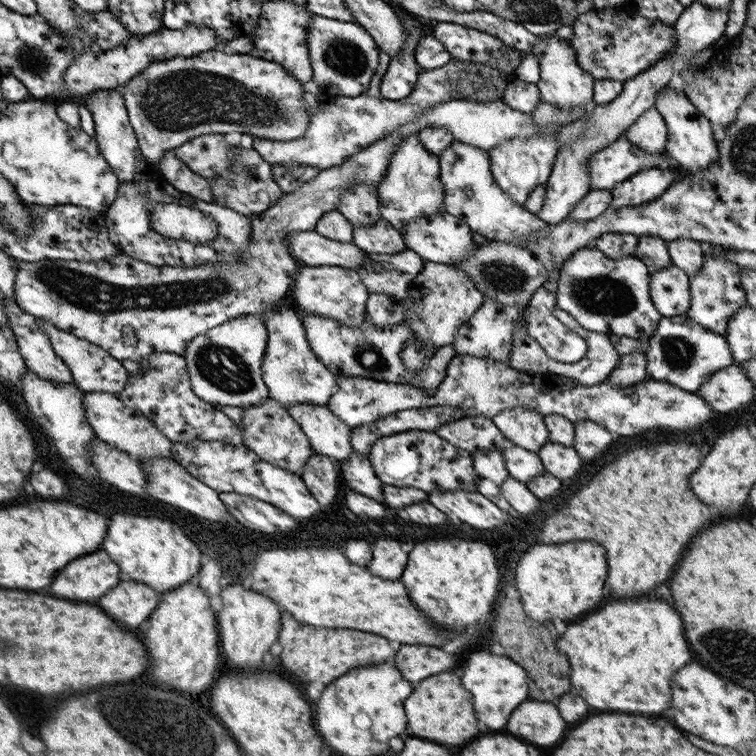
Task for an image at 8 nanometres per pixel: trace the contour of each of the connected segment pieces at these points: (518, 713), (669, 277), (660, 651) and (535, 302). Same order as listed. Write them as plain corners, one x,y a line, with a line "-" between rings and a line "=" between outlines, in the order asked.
527,698
509,716
506,722
507,730
517,736
519,740
525,740
529,744
537,746
551,746
557,740
563,738
567,724
561,720
556,706
545,701
534,701
=
673,263
649,273
649,300
663,316
686,314
689,308
688,276
=
645,596
637,600
605,600
595,612
569,624
556,642
556,649
565,654
571,668
571,692
581,696
591,708
625,714
657,714
667,708
671,674
691,660
679,614
669,610
669,606
661,600
651,600
=
539,287
529,299
526,311
527,334
554,361
577,362
587,350
585,341
561,324
553,315
554,293

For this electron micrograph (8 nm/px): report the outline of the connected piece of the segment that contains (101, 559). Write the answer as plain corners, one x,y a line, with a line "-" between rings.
97,550
79,560
71,560
49,584
53,596
67,600
93,602
119,582
119,568
105,552

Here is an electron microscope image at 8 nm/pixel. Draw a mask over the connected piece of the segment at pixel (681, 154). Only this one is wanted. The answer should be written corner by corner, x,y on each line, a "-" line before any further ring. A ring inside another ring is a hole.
667,84
664,87
659,87
657,89
654,96
653,107
661,115
667,129
665,148
671,163
679,164
681,168
688,171
691,170
691,168
694,168
694,170
697,170
696,172
699,172
711,163
716,163
716,156
718,155
716,140
713,140
709,121
688,101
687,98
675,90
674,84

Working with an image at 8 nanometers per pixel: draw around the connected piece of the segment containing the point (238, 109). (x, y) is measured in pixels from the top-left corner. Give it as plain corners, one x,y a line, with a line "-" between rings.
214,48
197,56
175,56
169,60
149,62
149,66
122,84
122,97
129,124
138,141
138,151
154,166
165,151
180,147
190,138
204,134
239,132
264,139
299,140
308,123
306,106
302,102
306,92
301,86
281,64

